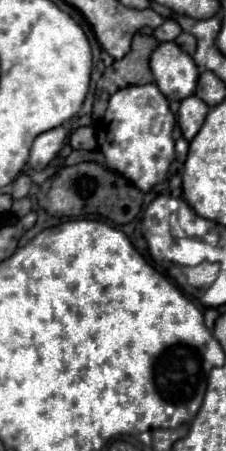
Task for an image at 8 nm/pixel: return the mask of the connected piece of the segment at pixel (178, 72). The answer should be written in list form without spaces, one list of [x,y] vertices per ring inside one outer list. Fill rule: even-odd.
[[[174,41],[158,45],[150,57],[150,69],[158,89],[162,89],[168,99],[182,101],[194,95],[200,75],[198,67],[194,59]]]

